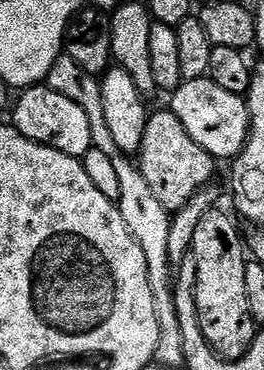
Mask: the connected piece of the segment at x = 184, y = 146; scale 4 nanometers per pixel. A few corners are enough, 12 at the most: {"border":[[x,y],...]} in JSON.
{"border":[[169,108],[148,117],[137,163],[170,212],[210,185],[215,157]]}

